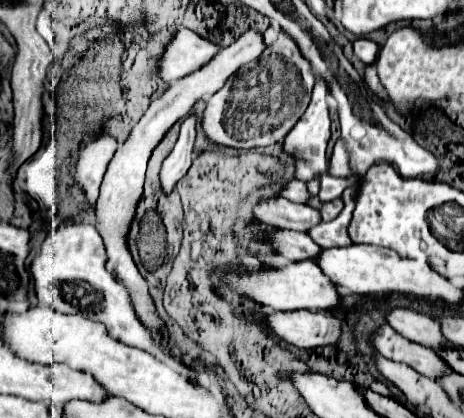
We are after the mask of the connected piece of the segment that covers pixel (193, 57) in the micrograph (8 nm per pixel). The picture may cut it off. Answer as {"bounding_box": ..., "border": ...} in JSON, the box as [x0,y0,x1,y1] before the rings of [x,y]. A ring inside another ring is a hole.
{"bounding_box":[156,27,218,83],"border":[[[182,27],[168,41],[166,53],[162,53],[162,57],[156,61],[156,75],[166,83],[174,83],[176,79],[182,79],[184,75],[200,69],[218,51],[218,45]]]}

